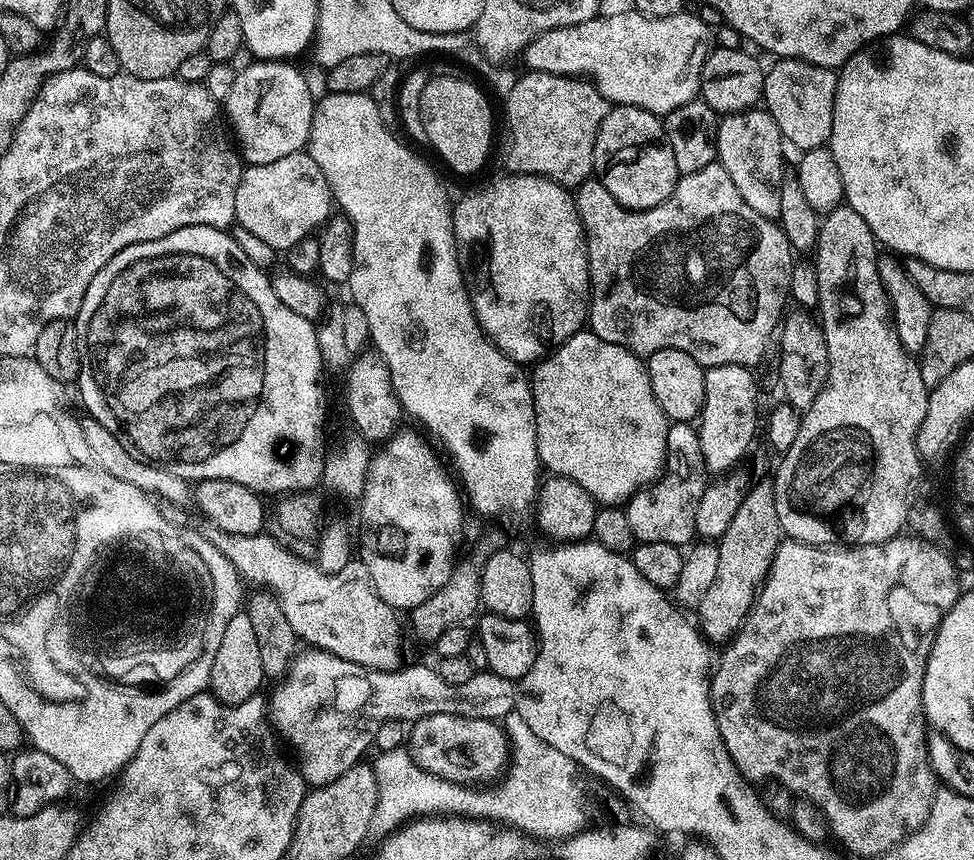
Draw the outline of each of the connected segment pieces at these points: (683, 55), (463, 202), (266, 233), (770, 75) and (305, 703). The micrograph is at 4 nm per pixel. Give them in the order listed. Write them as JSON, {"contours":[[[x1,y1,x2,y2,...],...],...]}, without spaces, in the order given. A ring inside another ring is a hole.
{"contours":[[[681,10,672,16,649,18,638,11,616,12,613,16,598,14,592,20,572,24,569,28,551,28,535,36,523,48,524,68,530,72,545,72,555,76,592,77,597,88,613,105,629,104,661,118,678,106,697,99,700,90,700,75,706,62,708,24,700,16,691,16]],[[507,174,501,180,472,192,469,196,458,199,452,206,452,233,456,239,456,253,460,259,460,269,464,275,464,283,468,286,468,296,472,299,472,309,489,336,514,363,521,366,532,366,544,359,549,352,565,344,573,334,585,327,588,319,588,302,592,294,588,277,588,241,584,239,584,227,576,209,575,195,569,189,547,180,545,176,521,176]],[[301,150,286,158,278,158,278,162,247,165,240,175,238,194,234,198,234,210,235,223,246,226,250,234,262,238,262,242,267,242,271,248,287,250,290,246,311,237,327,224,334,212,332,188,326,182,326,174,318,170,318,162,314,162,314,158,309,156,307,151]],[[780,58,764,73,763,107,774,118,785,141,801,153,827,145,832,136,837,73,799,58]],[[304,651,297,655,286,677,286,683,280,686,285,688,278,689,272,700,270,696,270,718,286,744,288,739,287,747,296,751,295,759,300,772,312,786,334,782,338,774,346,774,350,766,361,763,365,759,364,751,373,747,378,728,387,720,415,722,423,716,450,714,462,718,502,722,506,714,516,710,517,681,507,680,493,672,473,672,466,682,450,684,436,673,435,667,429,665,427,668,424,664,412,664,409,668,400,666,390,672,380,672,377,668,346,662,346,658,338,658,329,652]]]}

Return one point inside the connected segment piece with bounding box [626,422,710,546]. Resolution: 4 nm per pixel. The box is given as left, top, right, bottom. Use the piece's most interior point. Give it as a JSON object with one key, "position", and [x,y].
{"position":[665,511]}

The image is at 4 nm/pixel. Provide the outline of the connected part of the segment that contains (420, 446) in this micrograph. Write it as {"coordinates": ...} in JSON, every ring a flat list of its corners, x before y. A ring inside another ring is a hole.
{"coordinates":[[402,430,387,448,388,452,381,456,376,454,371,457,364,492,358,497,360,516,364,519,364,533,360,538,358,536,358,556,364,561,374,582,374,590,378,590,382,602,397,610,411,610,426,602,430,594,442,590,442,586,446,586,451,578,457,563,456,539,459,538,460,527,464,524,466,506,455,481,452,482,446,476,445,470,420,437]]}

